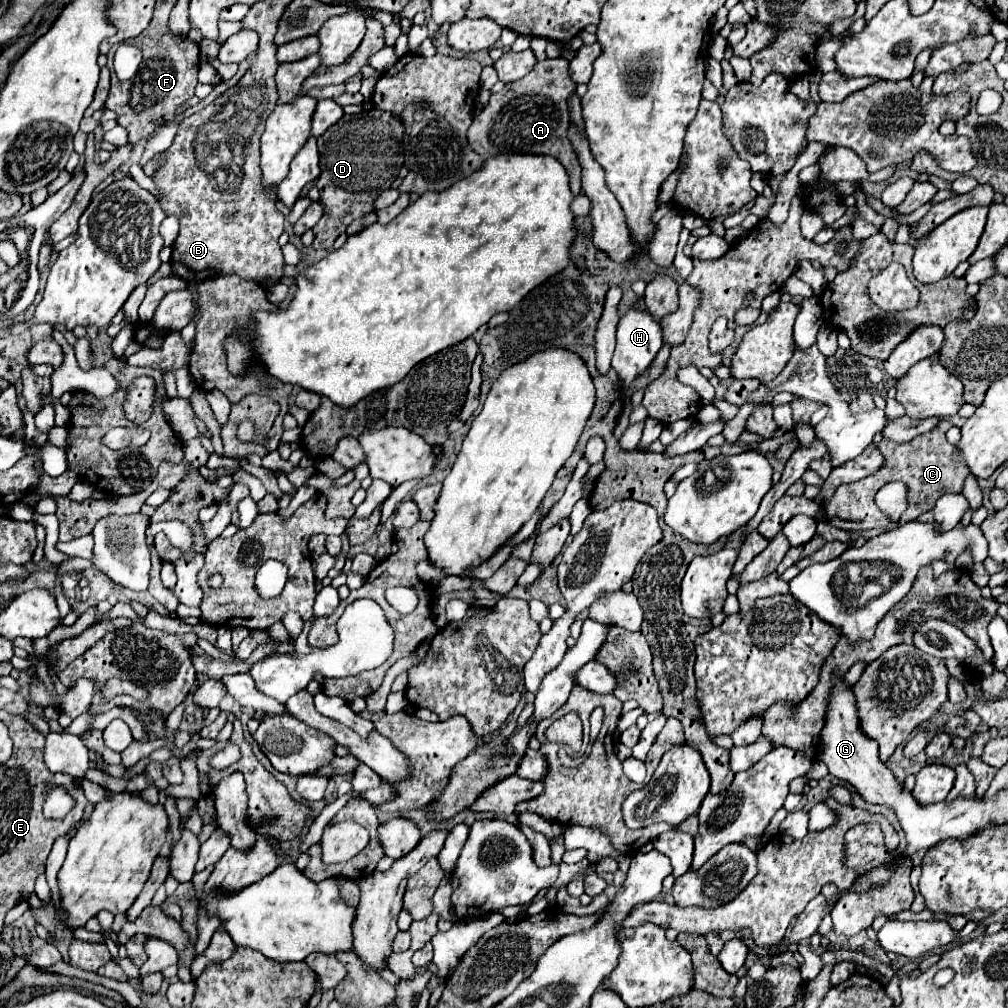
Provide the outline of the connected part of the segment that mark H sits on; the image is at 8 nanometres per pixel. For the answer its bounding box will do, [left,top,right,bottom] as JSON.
[611,309,663,385]

